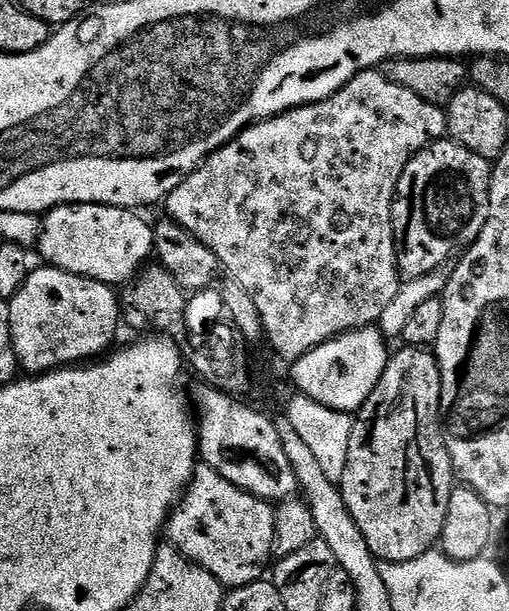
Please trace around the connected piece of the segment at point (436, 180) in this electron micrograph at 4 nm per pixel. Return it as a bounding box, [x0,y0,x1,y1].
[392,141,491,280]

